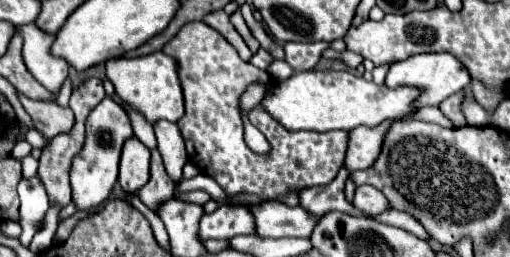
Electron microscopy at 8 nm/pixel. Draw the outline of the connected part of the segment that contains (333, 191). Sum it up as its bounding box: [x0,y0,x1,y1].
[299,167,365,217]

